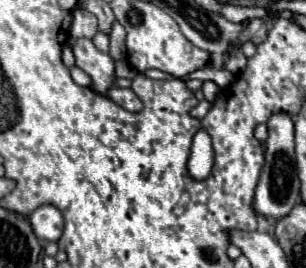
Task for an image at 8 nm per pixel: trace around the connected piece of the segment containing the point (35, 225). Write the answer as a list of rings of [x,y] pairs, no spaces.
[[[40,205],[30,215],[30,225],[40,241],[58,241],[64,231],[64,219],[52,205]]]

